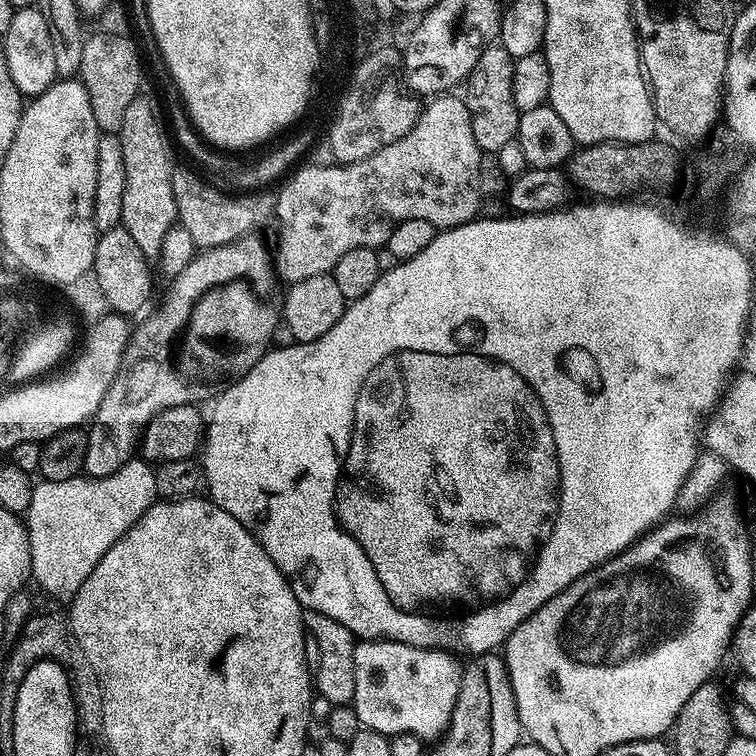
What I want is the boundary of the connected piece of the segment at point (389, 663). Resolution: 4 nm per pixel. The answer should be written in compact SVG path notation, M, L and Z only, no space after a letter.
M360 640L354 650L354 698L361 725L365 729L380 732L389 738L403 732L414 733L425 742L435 741L448 731L448 723L454 714L454 702L458 698L461 661L451 651L438 648L419 648L399 644L393 640Z

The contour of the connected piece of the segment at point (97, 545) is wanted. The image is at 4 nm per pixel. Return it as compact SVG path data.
M143 458L127 460L114 474L106 478L93 480L78 475L73 480L66 482L50 482L41 479L33 487L30 506L26 513L26 527L28 530L28 541L30 542L30 558L32 559L31 579L40 583L39 591L52 596L59 602L71 602L74 594L78 594L78 586L90 578L94 566L118 538L142 518L142 514L157 499L156 473L153 465Z

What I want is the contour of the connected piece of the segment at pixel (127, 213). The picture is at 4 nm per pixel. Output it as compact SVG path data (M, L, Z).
M141 94L130 102L118 133L122 142L122 158L126 161L126 190L122 194L120 222L130 238L134 238L138 250L142 250L144 257L152 262L159 257L166 234L177 227L178 215L172 185L172 140L160 121L155 102L147 100L146 96Z

